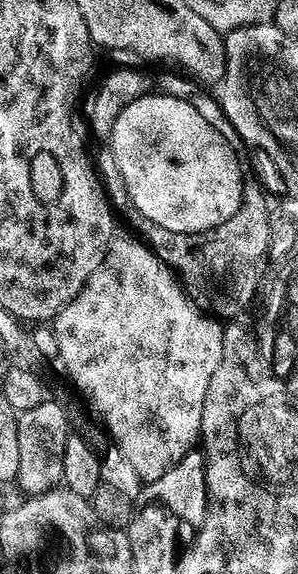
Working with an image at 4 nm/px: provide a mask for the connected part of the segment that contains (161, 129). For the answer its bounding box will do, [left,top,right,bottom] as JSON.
[108,91,244,233]

